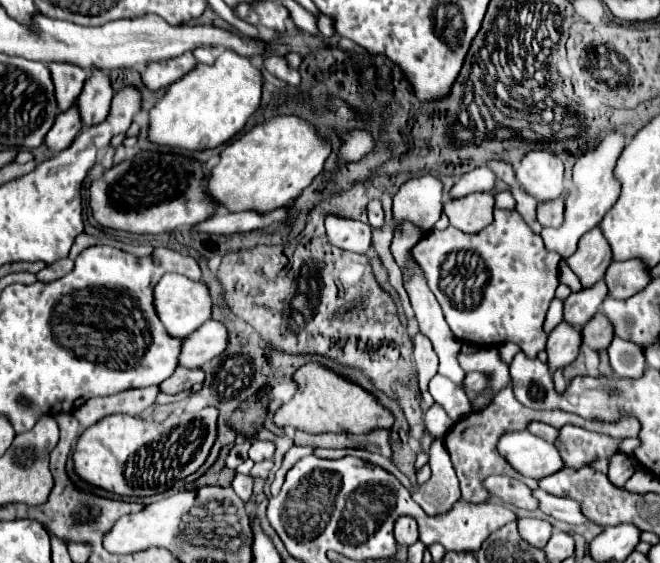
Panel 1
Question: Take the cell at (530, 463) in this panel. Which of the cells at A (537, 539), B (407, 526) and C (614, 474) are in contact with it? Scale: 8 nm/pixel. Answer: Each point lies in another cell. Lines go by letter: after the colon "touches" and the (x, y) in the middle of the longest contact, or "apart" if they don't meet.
A: apart
B: apart
C: apart

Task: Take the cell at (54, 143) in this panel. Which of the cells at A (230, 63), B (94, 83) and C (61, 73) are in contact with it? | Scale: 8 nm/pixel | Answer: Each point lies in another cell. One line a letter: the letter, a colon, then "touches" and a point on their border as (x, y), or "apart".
A: apart
B: touches (79, 114)
C: touches (67, 109)

